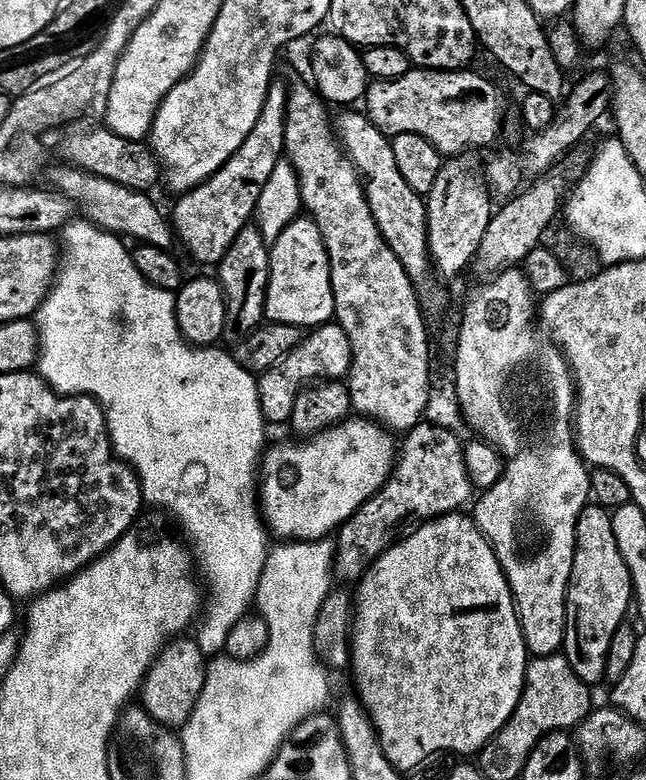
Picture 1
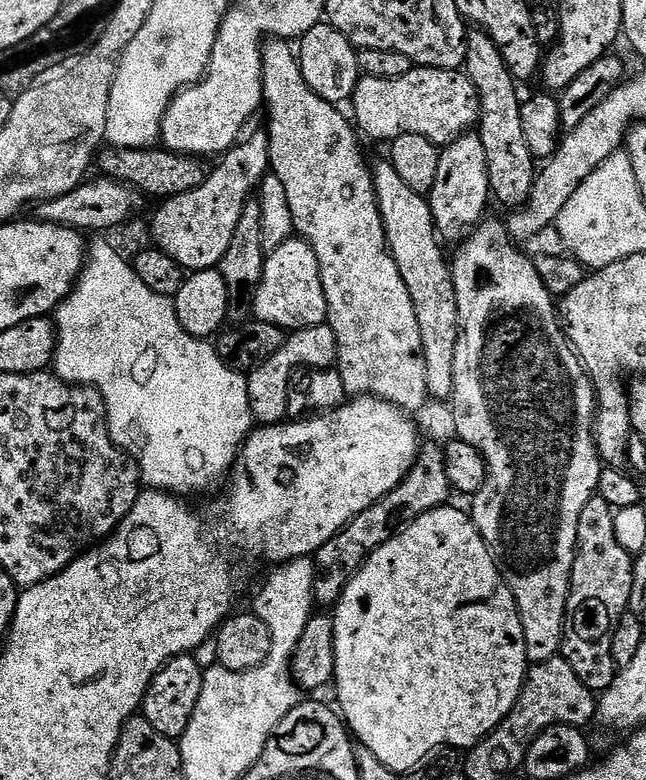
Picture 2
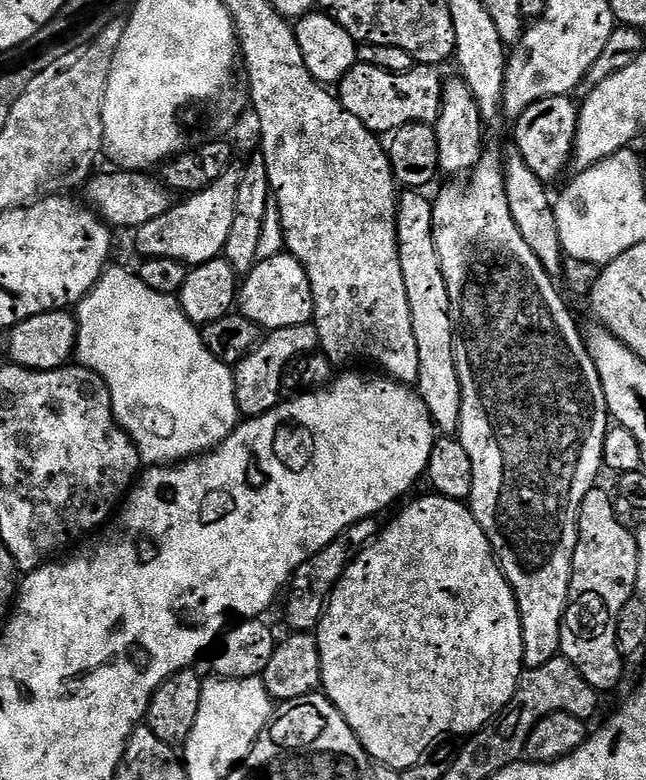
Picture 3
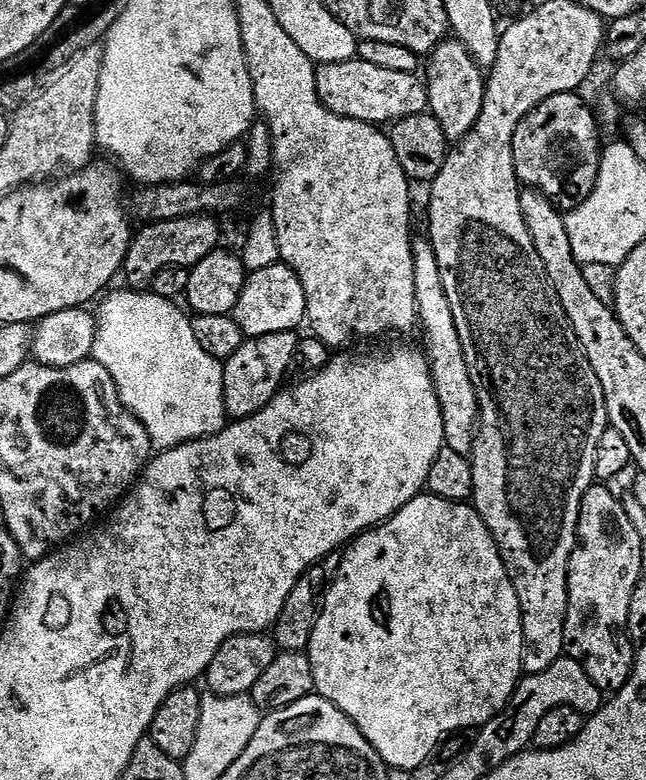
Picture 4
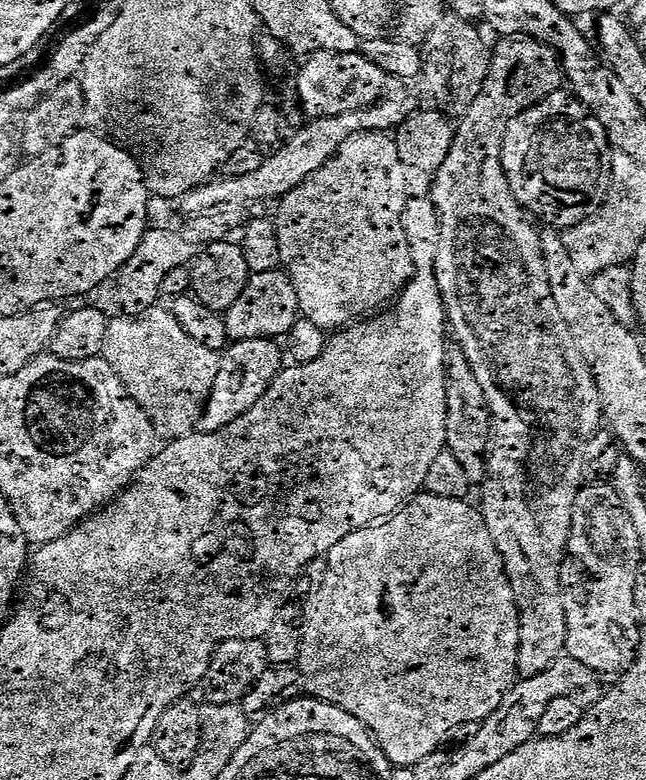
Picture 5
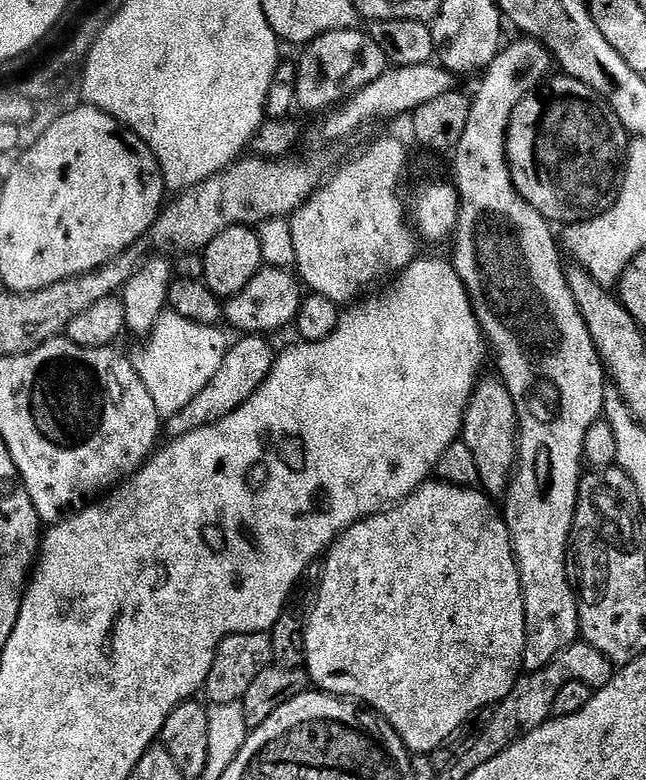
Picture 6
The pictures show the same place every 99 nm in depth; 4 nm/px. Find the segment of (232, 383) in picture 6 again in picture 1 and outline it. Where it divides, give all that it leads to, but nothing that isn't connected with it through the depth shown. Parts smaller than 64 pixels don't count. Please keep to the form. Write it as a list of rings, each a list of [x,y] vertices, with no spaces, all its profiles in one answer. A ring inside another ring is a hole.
[[[329,322],[320,325],[311,334],[305,335],[303,342],[276,368],[271,368],[269,372],[263,373],[259,377],[260,406],[265,421],[269,425],[287,425],[292,418],[294,402],[300,396],[305,385],[309,382],[319,381],[321,378],[331,378],[336,382],[343,381],[351,369],[352,347],[339,324]],[[319,376],[324,377],[319,378]],[[307,380],[312,381],[307,382]]]

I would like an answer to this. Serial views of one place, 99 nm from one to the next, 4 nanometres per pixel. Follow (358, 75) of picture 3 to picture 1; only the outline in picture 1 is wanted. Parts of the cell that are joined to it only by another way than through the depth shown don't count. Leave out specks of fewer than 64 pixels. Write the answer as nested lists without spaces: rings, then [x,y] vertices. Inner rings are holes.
[[[413,70],[402,78],[376,82],[369,87],[366,115],[379,132],[391,138],[402,134],[418,134],[437,148],[444,158],[460,158],[471,148],[488,148],[500,136],[500,98],[495,90],[472,70],[463,72],[430,72]]]

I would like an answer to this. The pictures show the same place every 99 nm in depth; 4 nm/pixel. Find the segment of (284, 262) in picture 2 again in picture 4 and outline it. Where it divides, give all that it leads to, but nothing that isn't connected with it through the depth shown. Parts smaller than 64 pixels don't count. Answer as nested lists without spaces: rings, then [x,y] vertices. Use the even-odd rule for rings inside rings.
[[[281,262],[274,266],[266,266],[266,270],[251,273],[244,281],[244,289],[236,303],[236,309],[230,314],[242,326],[245,337],[255,338],[279,332],[296,332],[299,324],[305,323],[306,290],[302,290],[302,282],[298,282],[298,274]]]

